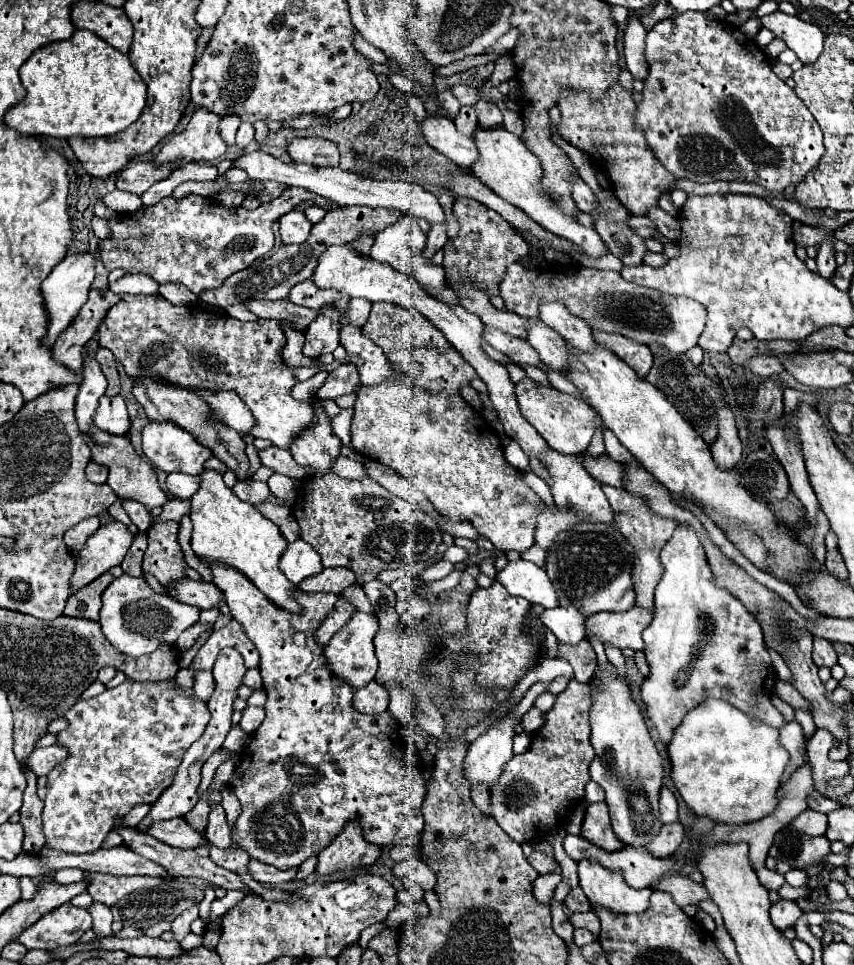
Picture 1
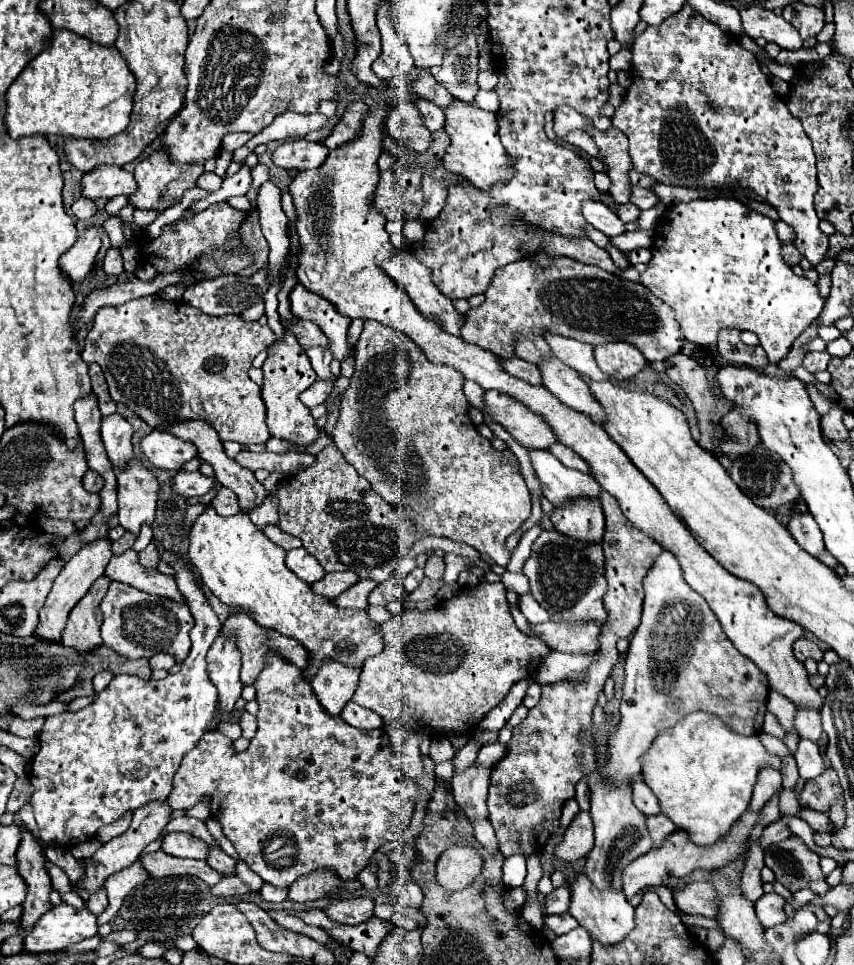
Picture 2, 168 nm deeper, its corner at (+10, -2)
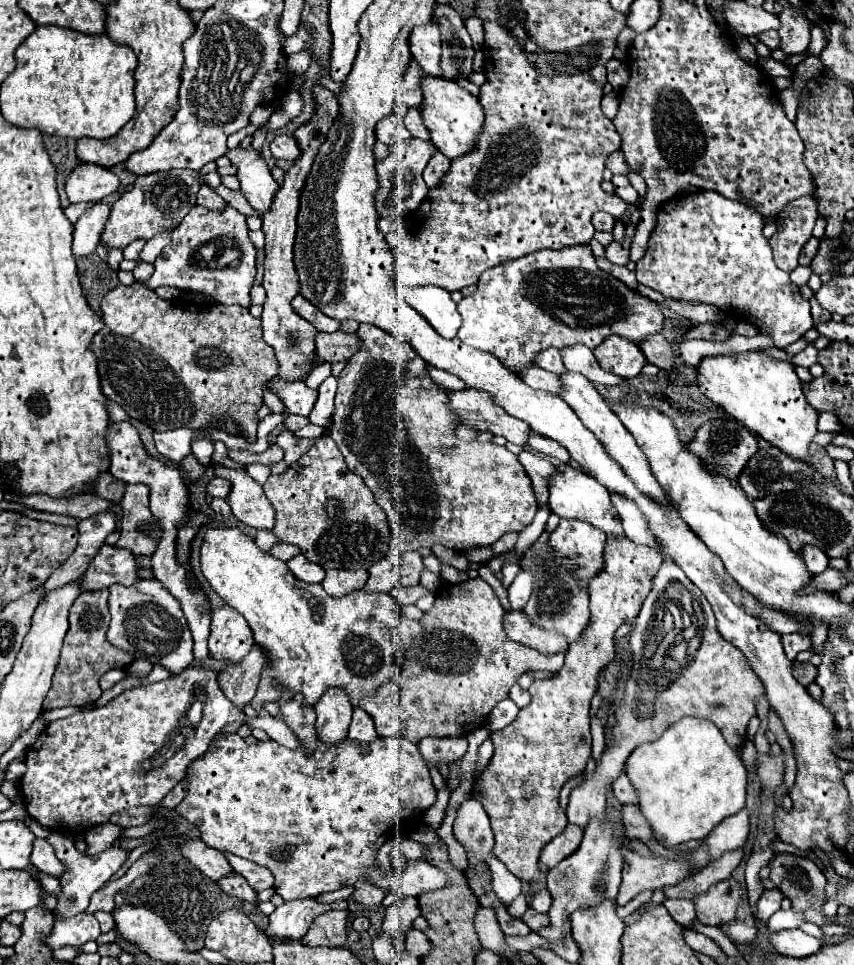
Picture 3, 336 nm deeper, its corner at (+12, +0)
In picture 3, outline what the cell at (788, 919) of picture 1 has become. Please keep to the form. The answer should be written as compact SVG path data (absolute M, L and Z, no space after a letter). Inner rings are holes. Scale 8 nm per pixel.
M776 888L776 890L766 890L762 896L760 896L760 900L758 900L758 904L756 904L756 908L758 908L758 920L762 920L762 922L768 922L768 918L774 914L774 912L778 912L780 910L780 902L782 902L782 892Z

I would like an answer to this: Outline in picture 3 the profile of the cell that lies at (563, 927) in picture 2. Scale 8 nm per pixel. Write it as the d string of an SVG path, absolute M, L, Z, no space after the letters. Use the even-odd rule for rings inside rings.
M528 908L528 910L526 910L526 914L522 916L522 922L526 922L534 932L536 932L538 928L542 928L542 926L548 926L548 924L550 924L548 914L538 914L538 912L536 912L536 910L532 910L532 908Z

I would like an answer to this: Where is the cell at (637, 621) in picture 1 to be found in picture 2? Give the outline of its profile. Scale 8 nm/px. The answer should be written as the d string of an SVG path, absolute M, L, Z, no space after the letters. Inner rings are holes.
M542 622L530 624L532 636L546 642L556 652L568 654L592 654L596 652L596 638L600 634L600 624L564 624L564 622Z

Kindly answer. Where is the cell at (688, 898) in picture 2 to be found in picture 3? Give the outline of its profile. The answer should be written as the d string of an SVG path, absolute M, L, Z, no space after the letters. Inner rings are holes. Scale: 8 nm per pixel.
M734 878L722 880L718 884L714 884L710 890L696 894L692 898L692 902L696 906L698 920L706 926L720 926L720 924L732 920L742 894L744 894L744 890Z

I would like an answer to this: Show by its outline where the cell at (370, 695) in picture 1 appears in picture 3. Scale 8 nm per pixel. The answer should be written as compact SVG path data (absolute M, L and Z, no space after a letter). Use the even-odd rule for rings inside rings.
M354 708L348 738L358 740L358 742L372 742L378 738L378 734L374 730L374 720L362 708Z

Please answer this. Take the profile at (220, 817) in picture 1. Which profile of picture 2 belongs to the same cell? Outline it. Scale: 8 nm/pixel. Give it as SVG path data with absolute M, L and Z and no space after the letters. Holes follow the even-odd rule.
M210 848L210 858L208 858L208 864L220 872L222 876L236 876L236 860L232 860L230 856L224 854L222 848Z

